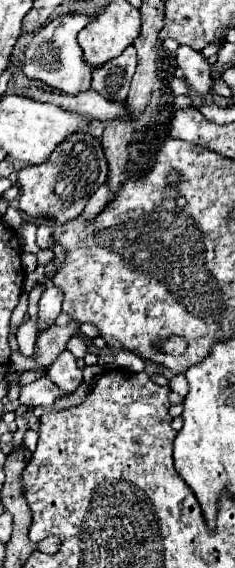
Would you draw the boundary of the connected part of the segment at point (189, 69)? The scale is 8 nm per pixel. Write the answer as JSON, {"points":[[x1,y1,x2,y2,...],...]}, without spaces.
{"points":[[179,46,177,64,183,70,185,82,191,90,195,90,199,94,207,94,211,90,211,86,213,86,211,64,207,62,207,58,203,58,201,52,187,48,187,46]]}

